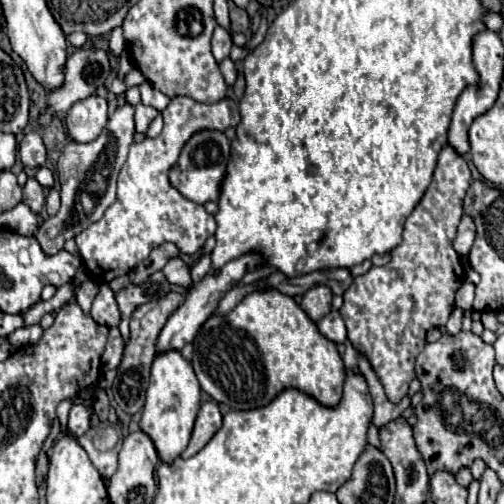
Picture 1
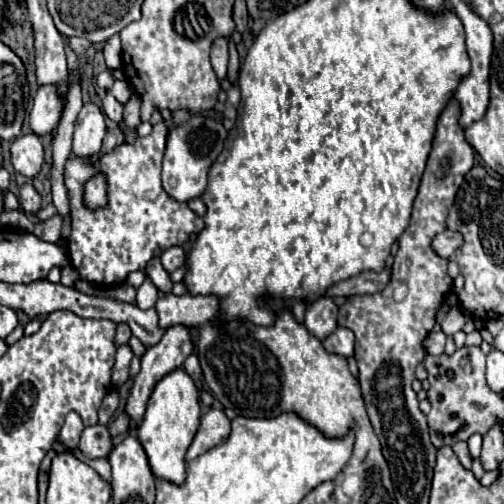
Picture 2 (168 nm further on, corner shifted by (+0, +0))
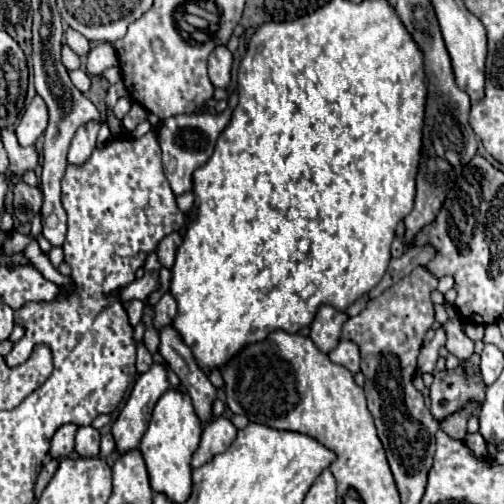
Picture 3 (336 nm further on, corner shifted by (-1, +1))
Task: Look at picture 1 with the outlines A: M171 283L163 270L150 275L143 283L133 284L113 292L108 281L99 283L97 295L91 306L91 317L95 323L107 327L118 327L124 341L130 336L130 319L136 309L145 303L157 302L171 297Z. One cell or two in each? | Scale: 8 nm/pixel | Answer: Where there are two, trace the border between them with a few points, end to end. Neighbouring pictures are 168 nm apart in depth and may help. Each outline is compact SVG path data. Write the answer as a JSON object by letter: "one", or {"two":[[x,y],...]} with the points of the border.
{"A":{"two":[[114,292],[113,296],[119,315],[118,326]]}}

